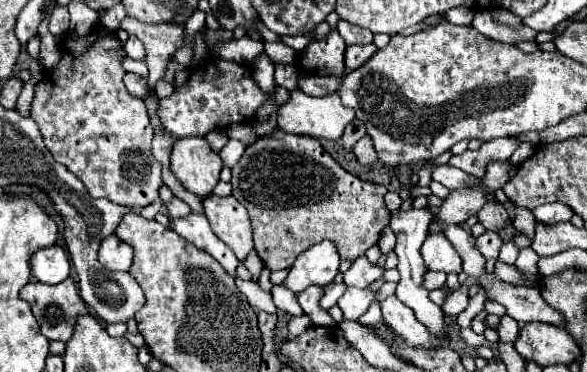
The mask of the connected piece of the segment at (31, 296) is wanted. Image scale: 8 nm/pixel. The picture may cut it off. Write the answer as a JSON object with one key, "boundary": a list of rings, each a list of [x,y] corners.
{"boundary":[[[68,277],[64,283],[58,283],[58,285],[44,285],[44,283],[38,283],[38,281],[30,281],[22,287],[20,297],[30,303],[42,335],[48,337],[50,341],[64,341],[66,343],[72,337],[78,313],[88,313],[84,301],[78,295],[76,281],[72,277]]]}

